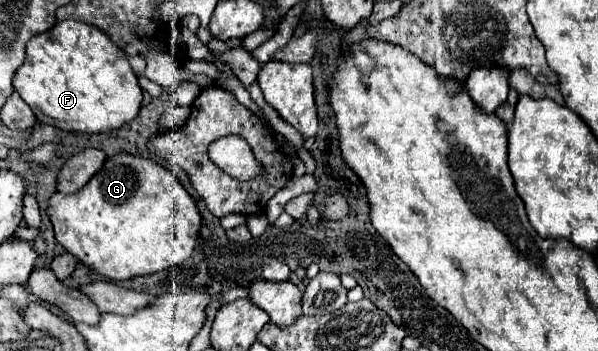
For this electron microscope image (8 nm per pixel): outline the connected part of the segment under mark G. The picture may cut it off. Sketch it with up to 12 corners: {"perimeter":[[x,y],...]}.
{"perimeter":[[112,155],[54,193],[56,241],[102,277],[180,265],[202,225],[160,163]]}

